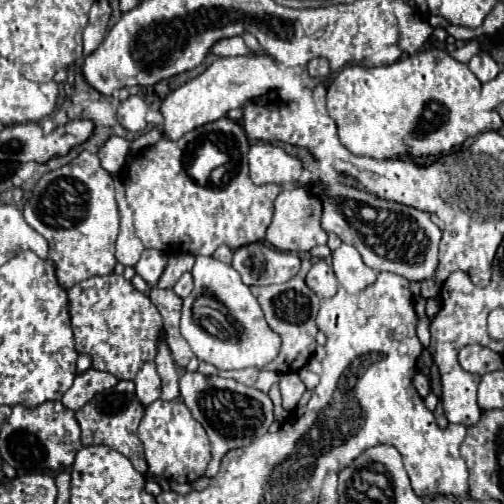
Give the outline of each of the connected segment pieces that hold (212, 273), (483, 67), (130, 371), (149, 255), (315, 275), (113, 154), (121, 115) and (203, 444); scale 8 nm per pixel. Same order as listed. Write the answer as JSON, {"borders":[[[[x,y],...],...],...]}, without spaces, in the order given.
{"borders":[[[[196,256],[192,276],[194,290],[184,298],[180,332],[198,360],[210,362],[220,370],[242,370],[248,366],[266,366],[278,356],[282,338],[266,324],[250,286],[242,282],[232,266],[212,256]]],[[[478,52],[476,56],[472,56],[468,68],[476,74],[476,78],[478,78],[480,82],[488,82],[488,80],[496,78],[498,72],[500,72],[498,64],[494,62],[494,58],[492,58],[488,52]]],[[[108,274],[108,276],[94,276],[84,282],[74,284],[74,288],[68,290],[70,298],[70,318],[72,318],[72,330],[76,342],[84,344],[84,352],[92,356],[92,368],[104,370],[114,374],[118,380],[134,380],[136,372],[144,362],[154,360],[158,354],[158,344],[162,340],[162,314],[150,298],[144,292],[138,292],[132,282],[128,282],[124,276],[118,274]]],[[[144,250],[140,262],[134,268],[148,282],[148,286],[156,286],[166,268],[166,256],[158,250]]],[[[318,260],[310,272],[306,274],[306,284],[320,296],[320,298],[330,298],[338,290],[338,280],[334,276],[332,266],[326,260]]],[[[110,136],[106,140],[106,144],[98,150],[98,158],[102,162],[102,168],[108,170],[110,174],[118,174],[120,168],[125,164],[130,146],[132,146],[130,140],[122,138],[122,136]]],[[[130,96],[118,108],[118,120],[130,132],[142,132],[148,126],[146,114],[148,114],[148,104],[140,96]]],[[[178,398],[176,402],[156,400],[152,406],[146,406],[146,414],[138,428],[140,440],[144,444],[144,454],[148,468],[154,476],[160,476],[170,482],[194,482],[204,476],[210,462],[210,442],[204,428],[192,418],[190,410]]]]}

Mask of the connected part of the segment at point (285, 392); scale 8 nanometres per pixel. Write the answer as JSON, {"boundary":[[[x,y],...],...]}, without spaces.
{"boundary":[[[290,372],[290,374],[284,374],[282,376],[282,406],[290,412],[296,408],[298,400],[302,398],[302,394],[306,392],[306,386],[304,382],[298,378],[296,372]]]}

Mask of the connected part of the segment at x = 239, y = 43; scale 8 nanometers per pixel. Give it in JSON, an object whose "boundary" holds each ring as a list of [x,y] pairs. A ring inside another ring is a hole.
{"boundary":[[[240,36],[220,40],[218,44],[214,44],[212,52],[218,54],[218,56],[252,56],[252,54],[254,54],[254,52],[244,44],[244,40],[242,40]]]}

